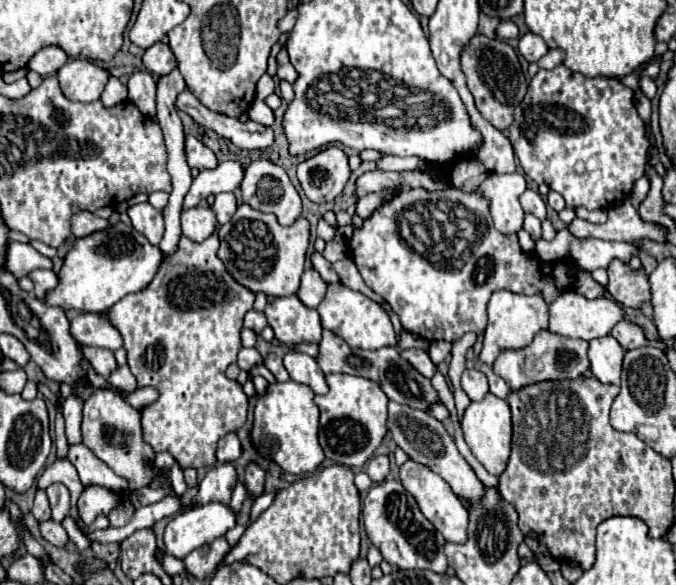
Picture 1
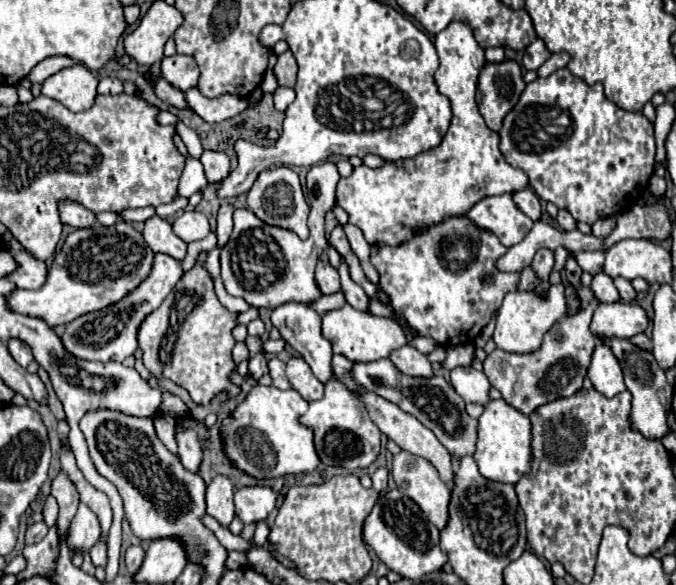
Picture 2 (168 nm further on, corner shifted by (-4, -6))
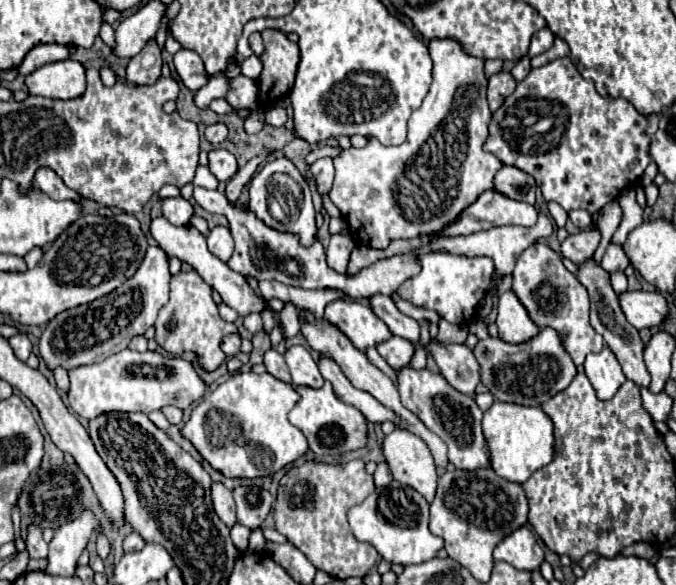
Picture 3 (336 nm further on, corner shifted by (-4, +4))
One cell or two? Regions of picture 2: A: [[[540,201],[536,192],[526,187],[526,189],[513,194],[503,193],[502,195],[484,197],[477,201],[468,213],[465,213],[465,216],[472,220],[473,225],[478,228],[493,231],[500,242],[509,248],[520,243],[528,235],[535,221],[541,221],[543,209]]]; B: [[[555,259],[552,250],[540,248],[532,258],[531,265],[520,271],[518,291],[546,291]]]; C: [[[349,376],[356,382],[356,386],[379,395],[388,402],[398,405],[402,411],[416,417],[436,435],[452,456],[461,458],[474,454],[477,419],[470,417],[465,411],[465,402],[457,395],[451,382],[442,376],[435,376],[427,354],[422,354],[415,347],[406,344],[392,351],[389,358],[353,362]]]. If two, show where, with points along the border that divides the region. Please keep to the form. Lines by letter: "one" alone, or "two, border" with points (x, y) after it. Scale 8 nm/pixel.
A: two, border (513, 194), (513, 202), (534, 221)
B: two, border (531, 265), (540, 280), (540, 283), (534, 290)
C: two, border (389, 357), (405, 374), (424, 377), (434, 376)

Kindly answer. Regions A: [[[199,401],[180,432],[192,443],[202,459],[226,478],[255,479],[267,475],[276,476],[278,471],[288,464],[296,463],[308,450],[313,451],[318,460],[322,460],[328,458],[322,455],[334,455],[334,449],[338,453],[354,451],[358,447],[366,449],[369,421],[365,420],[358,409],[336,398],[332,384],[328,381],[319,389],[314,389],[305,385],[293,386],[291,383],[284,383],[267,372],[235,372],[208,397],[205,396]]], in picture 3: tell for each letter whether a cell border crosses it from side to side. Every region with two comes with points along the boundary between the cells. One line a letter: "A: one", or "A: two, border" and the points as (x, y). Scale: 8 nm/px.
A: two, border (295, 386), (294, 389), (299, 398), (287, 413), (287, 418), (303, 434), (309, 449)

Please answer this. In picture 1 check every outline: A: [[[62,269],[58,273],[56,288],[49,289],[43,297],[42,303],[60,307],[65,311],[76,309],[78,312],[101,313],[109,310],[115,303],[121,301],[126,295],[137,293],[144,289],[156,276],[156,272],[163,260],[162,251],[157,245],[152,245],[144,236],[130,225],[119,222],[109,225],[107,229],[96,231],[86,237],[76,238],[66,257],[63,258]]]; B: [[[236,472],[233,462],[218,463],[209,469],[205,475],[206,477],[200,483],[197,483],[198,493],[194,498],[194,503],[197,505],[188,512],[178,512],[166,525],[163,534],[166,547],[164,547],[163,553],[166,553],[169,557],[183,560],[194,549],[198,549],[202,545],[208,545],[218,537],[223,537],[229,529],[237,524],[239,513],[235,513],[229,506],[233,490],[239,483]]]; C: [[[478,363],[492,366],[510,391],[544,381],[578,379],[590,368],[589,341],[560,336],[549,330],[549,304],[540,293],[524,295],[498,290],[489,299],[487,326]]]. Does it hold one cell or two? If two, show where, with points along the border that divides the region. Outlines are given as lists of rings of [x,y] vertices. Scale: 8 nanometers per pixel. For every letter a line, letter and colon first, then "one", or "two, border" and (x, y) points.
A: one
B: two, border (196, 505), (216, 501), (228, 505)
C: two, border (548, 328), (542, 328), (525, 346), (515, 349), (504, 348), (493, 359), (491, 365)

